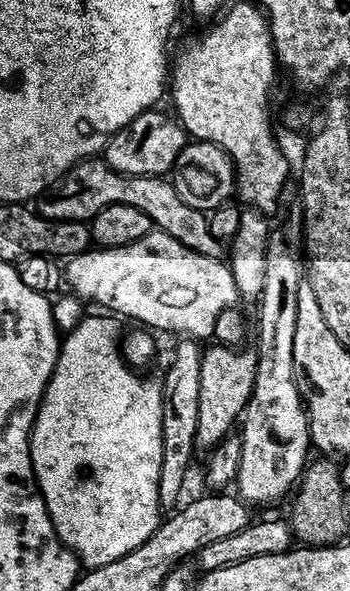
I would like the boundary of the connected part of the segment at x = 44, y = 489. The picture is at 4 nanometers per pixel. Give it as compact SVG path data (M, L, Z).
M83 316L82 320L70 332L65 334L58 351L58 362L53 375L42 396L42 405L38 409L38 418L30 431L30 458L34 464L34 480L38 482L38 489L42 492L44 503L48 507L48 515L54 524L56 535L67 549L78 556L79 562L90 569L96 569L112 563L125 553L144 544L160 524L160 506L158 503L158 484L160 483L160 459L162 458L162 381L141 381L135 370L127 365L120 348L119 322L113 316L90 317Z

